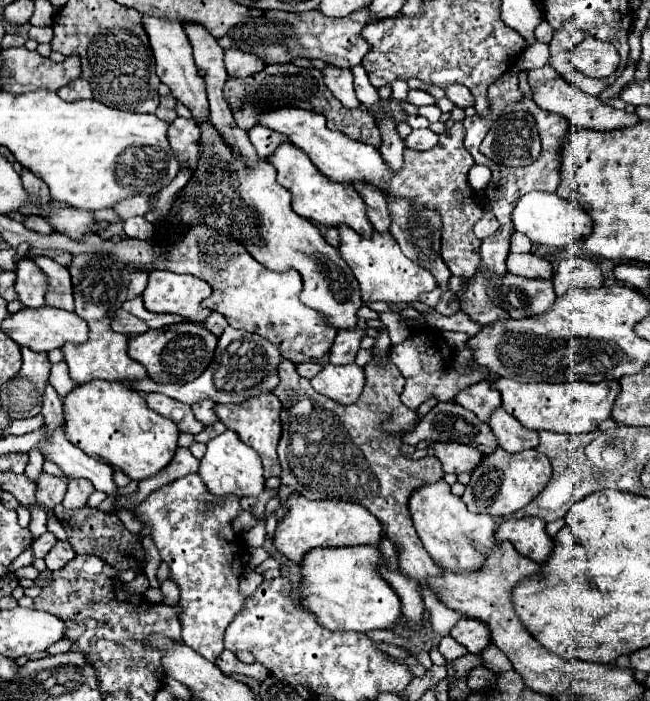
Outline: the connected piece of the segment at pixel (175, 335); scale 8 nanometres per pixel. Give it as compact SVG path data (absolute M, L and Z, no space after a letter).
M177 323L163 329L149 329L143 335L129 337L129 357L147 369L147 375L157 383L183 383L197 379L211 363L217 347L217 337L197 323Z

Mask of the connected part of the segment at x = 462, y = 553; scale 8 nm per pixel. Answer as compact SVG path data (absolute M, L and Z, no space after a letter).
M439 479L437 483L429 483L425 487L417 487L417 491L409 497L409 511L423 547L431 555L431 559L441 565L445 571L475 571L483 565L485 557L473 549L471 543L481 543L485 547L493 547L495 543L495 521L489 515L473 513L465 507L461 497L451 493L451 487Z

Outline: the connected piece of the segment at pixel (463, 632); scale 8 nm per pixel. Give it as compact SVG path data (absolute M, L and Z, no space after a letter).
M461 619L461 623L457 623L457 627L453 627L451 637L459 645L463 645L469 653L481 653L491 643L487 625L477 619Z

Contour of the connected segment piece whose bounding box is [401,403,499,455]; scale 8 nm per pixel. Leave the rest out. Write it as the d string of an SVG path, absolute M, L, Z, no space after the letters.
M437 403L427 415L425 419L421 419L417 423L417 427L411 431L411 433L405 433L401 435L401 441L405 445L417 445L419 441L457 441L457 443L465 443L465 445L473 445L477 447L483 455L489 455L493 453L499 443L497 443L497 437L493 435L491 427L483 421L477 419L475 413L463 409L461 405L457 403Z

